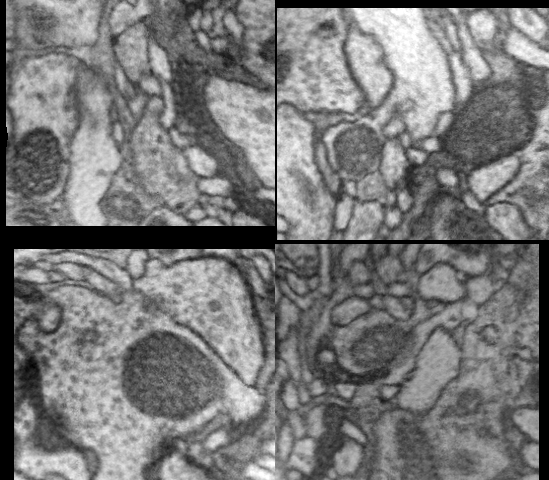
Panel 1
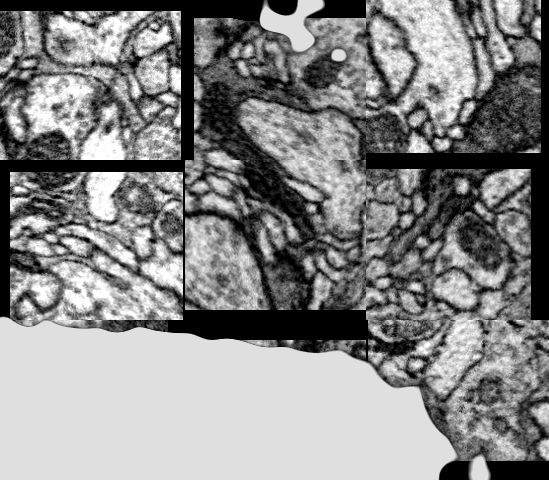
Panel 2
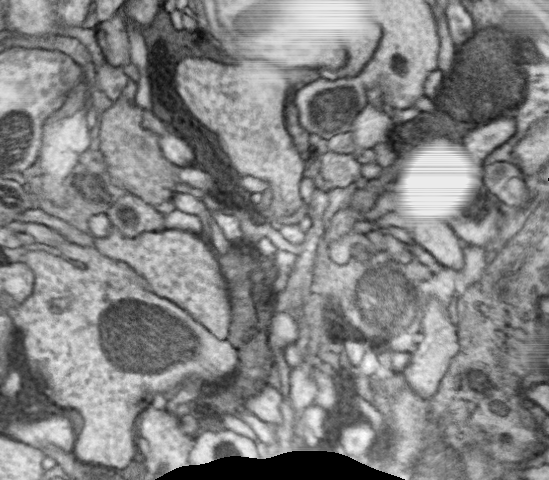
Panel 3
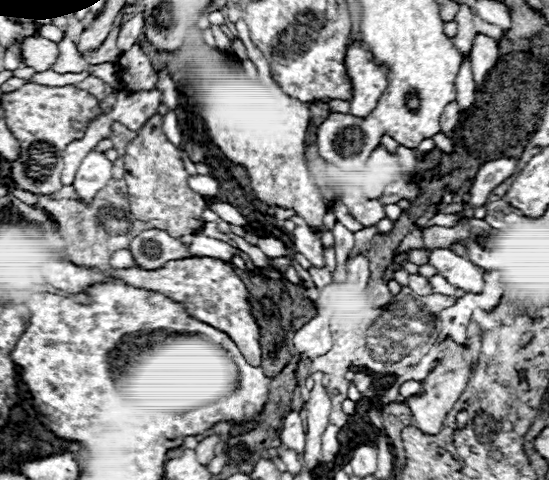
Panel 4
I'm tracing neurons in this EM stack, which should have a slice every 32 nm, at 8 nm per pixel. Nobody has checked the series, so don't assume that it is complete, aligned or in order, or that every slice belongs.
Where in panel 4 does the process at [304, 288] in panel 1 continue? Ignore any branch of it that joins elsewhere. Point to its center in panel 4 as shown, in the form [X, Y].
[322, 278]

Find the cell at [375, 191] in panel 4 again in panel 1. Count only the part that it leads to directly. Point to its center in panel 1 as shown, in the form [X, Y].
[395, 166]

